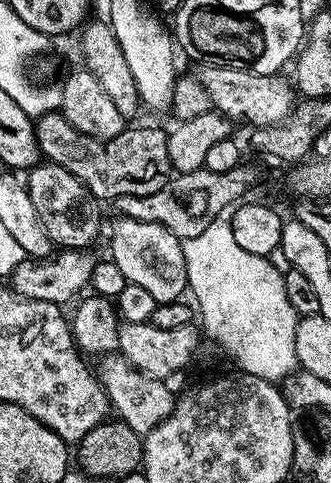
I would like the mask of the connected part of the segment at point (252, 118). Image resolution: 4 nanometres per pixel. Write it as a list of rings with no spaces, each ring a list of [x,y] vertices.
[[[217,64],[203,65],[198,75],[202,86],[206,86],[206,94],[210,94],[213,109],[233,122],[245,120],[248,126],[261,128],[274,122],[282,122],[293,110],[294,88],[289,81],[287,84],[283,80],[283,75],[259,76],[253,72]]]

